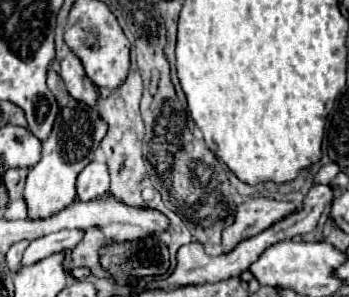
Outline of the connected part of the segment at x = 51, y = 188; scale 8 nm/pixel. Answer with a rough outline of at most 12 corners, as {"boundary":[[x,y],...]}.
{"boundary":[[54,68],[60,112],[30,168],[24,200],[44,220],[76,198],[76,176],[106,134]]}

